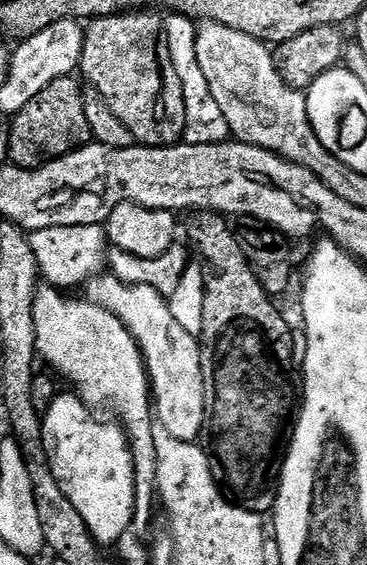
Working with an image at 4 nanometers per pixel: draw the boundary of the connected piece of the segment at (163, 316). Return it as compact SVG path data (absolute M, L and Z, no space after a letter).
M100 274L88 281L87 300L113 313L125 324L125 328L136 338L141 354L145 358L145 368L149 372L149 387L152 403L155 405L156 423L162 424L171 434L183 442L194 442L200 437L203 418L205 417L205 391L203 390L203 370L201 369L201 345L198 337L187 334L169 309L169 301L155 289L147 285L124 284L112 274Z

